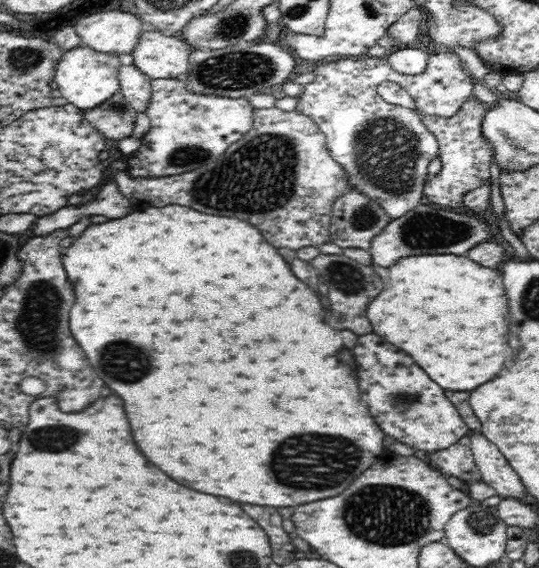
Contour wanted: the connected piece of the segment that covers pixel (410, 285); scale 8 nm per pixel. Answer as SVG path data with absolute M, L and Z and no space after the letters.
M444 254L444 255L413 255L400 259L394 267L384 269L384 266L378 265L375 261L371 261L370 268L374 269L382 281L384 281L384 291L368 305L368 319L374 327L374 331L384 337L386 341L394 343L398 349L410 353L414 357L414 361L430 375L432 381L436 381L442 389L452 389L452 391L472 391L476 387L480 387L482 383L494 379L506 365L508 359L512 359L512 349L508 345L508 303L506 303L506 295L504 295L504 285L502 285L502 275L496 269L490 267L480 267L478 263L470 261L470 258L459 255Z

